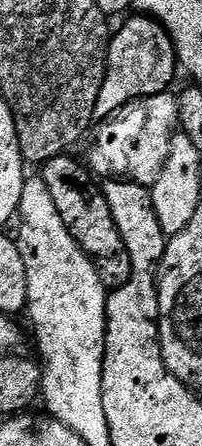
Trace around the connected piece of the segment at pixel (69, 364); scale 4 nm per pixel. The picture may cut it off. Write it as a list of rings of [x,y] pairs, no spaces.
[[[30,175],[27,176],[26,186],[22,192],[22,198],[18,204],[17,216],[22,217],[22,226],[18,229],[18,237],[16,236],[16,244],[22,262],[26,268],[26,292],[28,294],[28,314],[30,313],[30,321],[34,324],[34,329],[38,332],[38,345],[42,348],[41,360],[45,362],[42,370],[42,387],[41,400],[46,400],[46,405],[51,414],[59,421],[67,423],[78,423],[74,421],[82,421],[87,417],[90,421],[98,421],[98,423],[105,422],[106,416],[102,410],[102,360],[106,357],[106,298],[108,296],[107,282],[103,280],[98,271],[98,266],[92,260],[89,252],[85,248],[83,250],[77,245],[75,234],[71,228],[66,225],[64,219],[61,218],[60,211],[56,211],[56,203],[52,203],[52,195],[48,195],[48,187],[43,183],[41,176]]]

